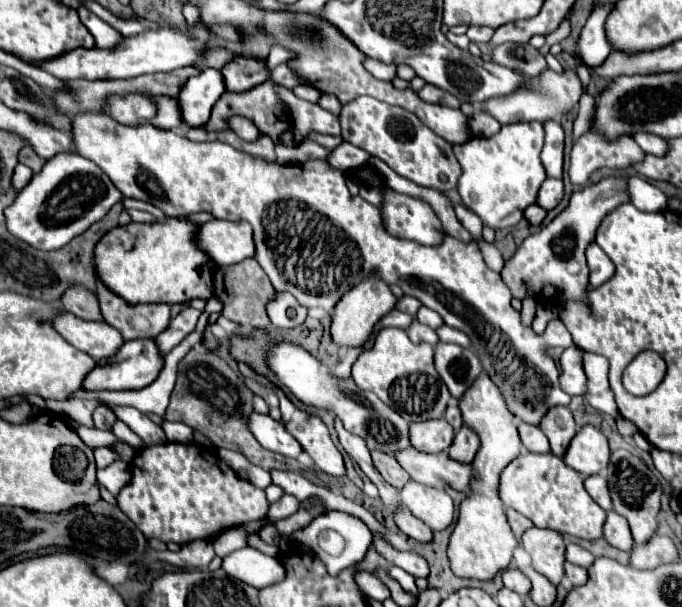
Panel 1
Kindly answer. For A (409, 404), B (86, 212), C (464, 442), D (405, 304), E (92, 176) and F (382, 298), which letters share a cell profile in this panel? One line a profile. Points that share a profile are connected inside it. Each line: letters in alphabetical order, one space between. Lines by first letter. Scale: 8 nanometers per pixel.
A
B E
C
D
F

